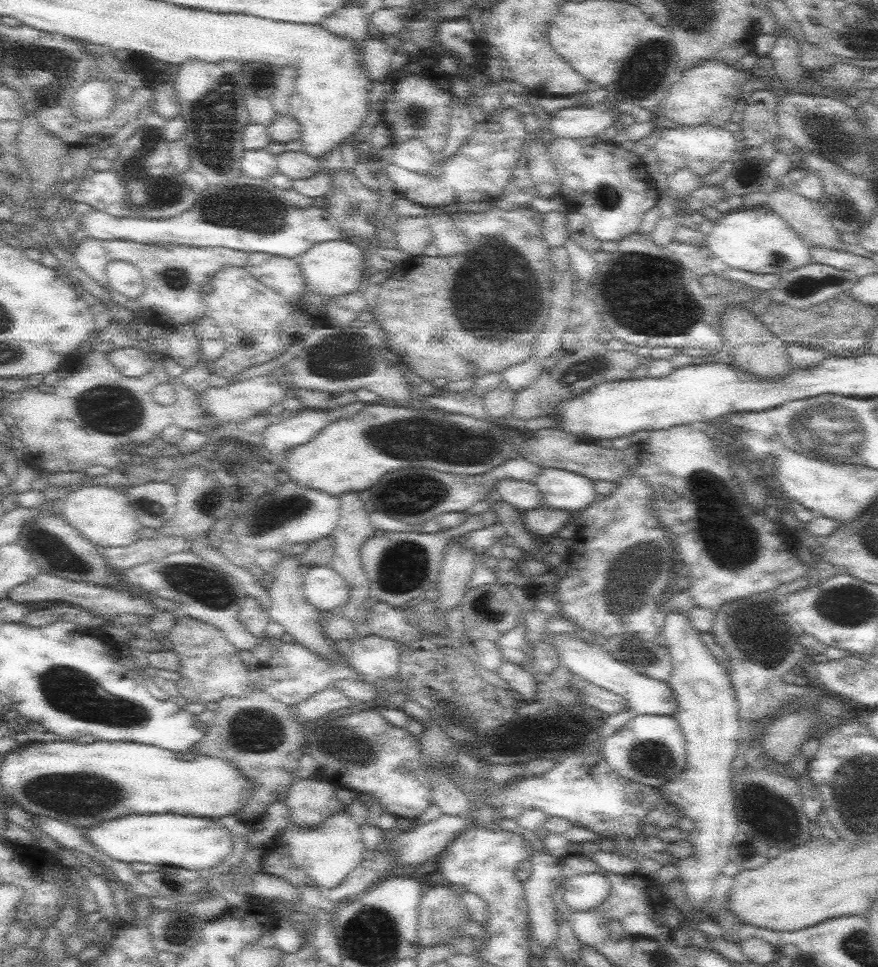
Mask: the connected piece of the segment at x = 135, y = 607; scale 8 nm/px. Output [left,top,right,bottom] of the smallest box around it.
[8,572,156,622]

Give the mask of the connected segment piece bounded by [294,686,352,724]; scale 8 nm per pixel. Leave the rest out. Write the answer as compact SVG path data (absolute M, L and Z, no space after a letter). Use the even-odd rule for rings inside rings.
M328 686L310 696L300 704L294 706L296 708L296 716L299 716L300 722L312 722L312 720L320 720L324 716L328 716L330 712L342 710L342 708L350 708L352 700L346 696L344 690L338 690L334 686Z

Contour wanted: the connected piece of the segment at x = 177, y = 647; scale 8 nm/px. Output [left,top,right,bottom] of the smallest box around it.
[169,617,255,703]

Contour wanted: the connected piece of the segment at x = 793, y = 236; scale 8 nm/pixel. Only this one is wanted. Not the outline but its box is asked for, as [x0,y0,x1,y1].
[706,208,812,274]

